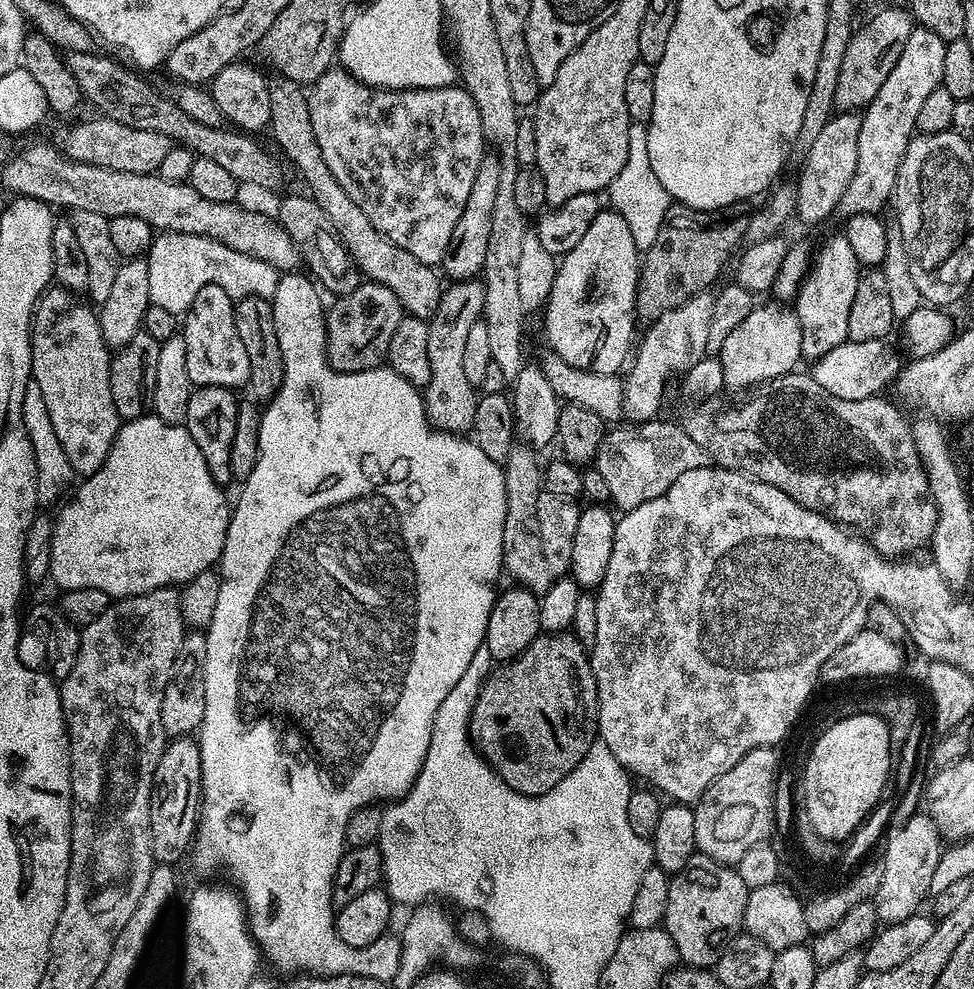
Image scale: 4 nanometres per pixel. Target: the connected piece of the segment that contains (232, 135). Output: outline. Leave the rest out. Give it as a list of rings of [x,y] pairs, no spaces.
[[[68,52],[65,55],[65,64],[74,74],[81,95],[87,101],[89,99],[107,119],[134,129],[162,133],[168,139],[190,149],[195,155],[214,158],[214,162],[234,174],[236,180],[242,184],[254,184],[266,190],[274,190],[283,182],[284,170],[281,164],[255,141],[255,137],[234,128],[226,130],[216,128],[218,126],[211,123],[194,120],[180,108],[175,99],[158,94],[138,76],[139,73],[130,72],[116,61],[100,55],[100,52]]]

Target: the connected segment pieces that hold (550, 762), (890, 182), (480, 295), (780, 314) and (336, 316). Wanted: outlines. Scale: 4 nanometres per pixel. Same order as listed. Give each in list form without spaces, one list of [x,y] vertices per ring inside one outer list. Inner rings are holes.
[[[571,631],[544,632],[520,656],[497,663],[488,673],[478,702],[474,702],[468,735],[492,771],[511,788],[523,796],[540,796],[558,786],[586,758],[590,746],[598,739],[597,714],[598,690],[589,649]]]
[[[913,27],[910,38],[898,62],[878,89],[872,101],[863,109],[862,130],[858,136],[858,166],[846,194],[842,194],[839,211],[845,217],[883,213],[884,203],[893,199],[898,178],[898,166],[906,154],[906,146],[912,141],[918,122],[918,110],[926,103],[926,97],[941,87],[942,65],[946,62],[946,41],[930,30]]]
[[[479,279],[458,280],[448,285],[440,293],[438,310],[427,321],[430,334],[430,382],[423,389],[424,408],[428,411],[428,421],[444,432],[457,434],[471,433],[474,422],[474,410],[478,399],[477,389],[466,378],[466,369],[462,362],[462,354],[466,351],[466,338],[470,335],[470,326],[478,322],[484,315],[484,286]]]
[[[757,303],[750,314],[746,314],[746,318],[742,318],[742,322],[730,330],[726,342],[722,342],[722,350],[718,355],[722,362],[725,389],[755,389],[767,384],[769,380],[785,376],[797,367],[796,363],[801,363],[802,326],[795,311],[787,303],[771,303]]]
[[[375,282],[357,283],[351,292],[343,293],[337,300],[340,301],[326,312],[328,361],[339,372],[361,372],[381,367],[388,360],[394,332],[406,315],[402,302],[394,290]]]

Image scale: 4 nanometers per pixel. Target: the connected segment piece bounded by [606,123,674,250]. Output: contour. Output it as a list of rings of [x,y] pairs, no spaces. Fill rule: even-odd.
[[[633,123],[630,130],[630,146],[626,154],[626,166],[618,170],[618,178],[611,180],[606,189],[607,195],[612,195],[611,207],[626,218],[626,224],[630,226],[630,234],[634,237],[634,246],[641,250],[654,246],[658,238],[658,230],[662,230],[664,221],[668,219],[674,204],[666,186],[658,182],[658,174],[654,174],[654,166],[650,166],[650,154],[646,150],[647,141],[647,127]]]

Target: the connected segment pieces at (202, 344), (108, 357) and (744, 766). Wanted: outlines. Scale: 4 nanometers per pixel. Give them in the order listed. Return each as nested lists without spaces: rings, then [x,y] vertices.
[[[207,284],[198,290],[198,298],[194,302],[182,320],[182,335],[186,342],[186,374],[190,374],[190,382],[198,388],[206,386],[225,385],[233,390],[245,387],[250,378],[250,354],[246,354],[246,346],[242,338],[238,338],[238,326],[234,322],[236,305],[234,297],[222,286]]]
[[[52,286],[36,301],[36,311],[32,313],[32,380],[42,390],[50,422],[54,422],[54,432],[70,458],[73,473],[87,478],[106,462],[122,421],[114,406],[114,394],[110,392],[113,353],[104,340],[100,317],[87,299],[79,300],[76,296],[79,295],[71,288]]]
[[[775,747],[755,748],[745,754],[726,774],[722,774],[694,805],[694,838],[703,855],[719,864],[735,865],[750,850],[750,846],[769,839],[772,832],[772,803],[776,800],[776,771],[780,768],[780,756]]]

